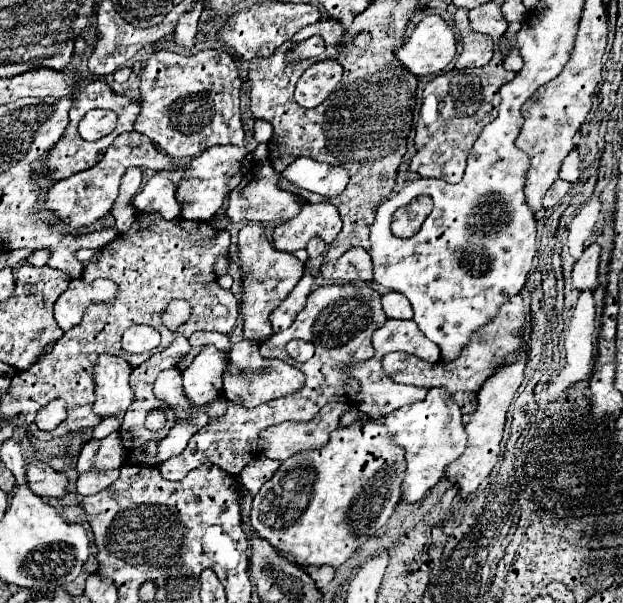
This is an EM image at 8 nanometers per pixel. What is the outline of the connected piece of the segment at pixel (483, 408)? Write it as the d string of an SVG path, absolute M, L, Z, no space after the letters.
M521 344L521 352L515 356L513 364L503 364L501 368L497 368L497 372L493 372L493 376L489 376L489 380L485 380L485 384L479 388L477 394L477 410L473 414L465 414L463 416L463 426L465 432L469 436L467 440L467 448L465 452L447 468L447 478L449 482L459 486L459 492L463 498L467 498L471 492L475 492L479 488L479 484L489 476L491 468L497 462L499 456L499 444L503 438L503 426L505 426L505 416L509 410L509 404L523 380L523 368L527 362L527 346Z

